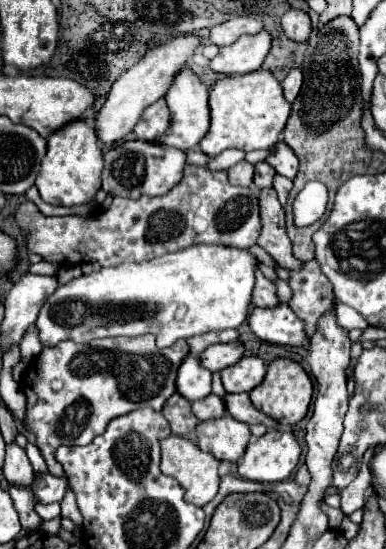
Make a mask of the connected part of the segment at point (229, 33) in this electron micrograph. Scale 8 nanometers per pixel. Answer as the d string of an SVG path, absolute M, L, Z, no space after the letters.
M235 17L223 25L211 27L209 33L209 41L217 47L225 47L235 43L241 35L255 35L263 29L263 25L251 17Z

